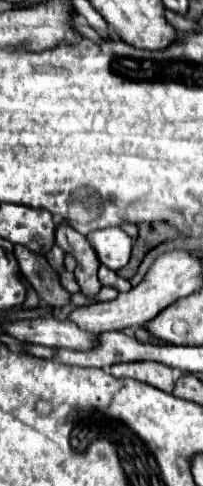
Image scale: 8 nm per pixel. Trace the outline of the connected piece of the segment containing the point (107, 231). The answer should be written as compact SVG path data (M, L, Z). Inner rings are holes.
M104 228L86 234L86 240L92 244L100 264L110 270L120 270L130 260L132 238L122 228Z

